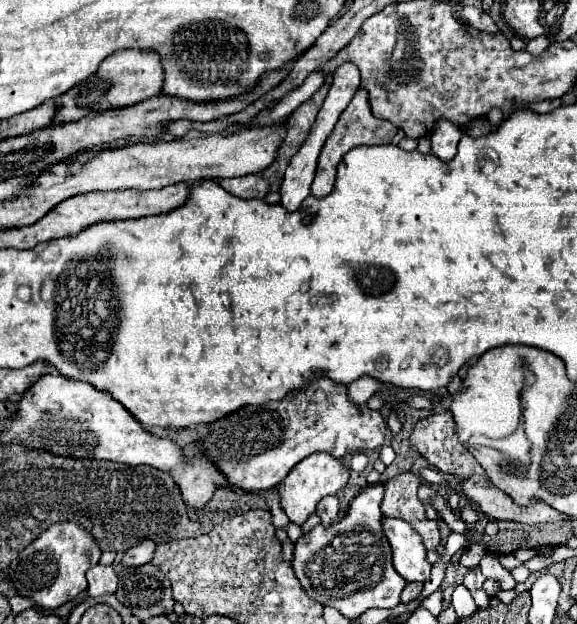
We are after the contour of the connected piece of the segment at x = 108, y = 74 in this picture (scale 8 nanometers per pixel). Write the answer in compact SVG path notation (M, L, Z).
M138 49L116 51L106 61L102 61L98 71L90 79L82 81L80 85L72 87L70 91L66 91L56 99L56 121L52 121L52 125L76 121L76 119L80 121L92 111L106 111L106 109L136 105L148 97L158 95L162 89L162 79L164 79L164 73L162 73L160 57L154 51L150 53L138 51Z

